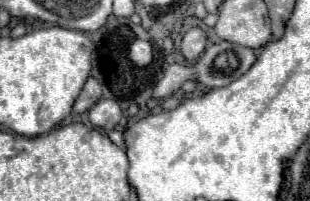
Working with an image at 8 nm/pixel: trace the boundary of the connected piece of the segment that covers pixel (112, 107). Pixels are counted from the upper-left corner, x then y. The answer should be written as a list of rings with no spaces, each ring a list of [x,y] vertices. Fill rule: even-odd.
[[[99,100],[91,110],[89,110],[89,120],[93,126],[103,128],[103,130],[113,130],[119,120],[121,120],[121,108],[115,100]]]

